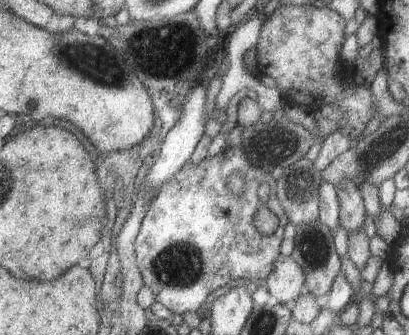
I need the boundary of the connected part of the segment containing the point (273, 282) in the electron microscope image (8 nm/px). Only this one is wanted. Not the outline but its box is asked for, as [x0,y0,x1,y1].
[266,255,305,304]

